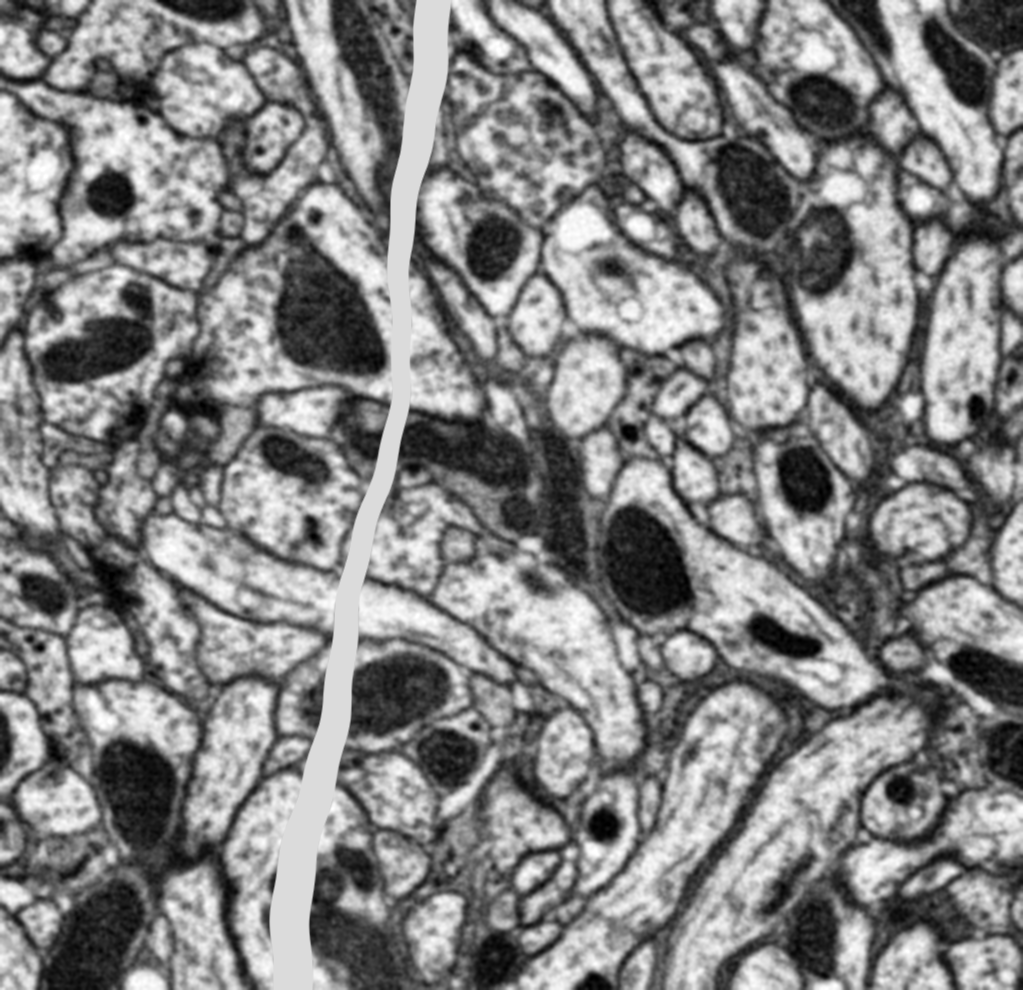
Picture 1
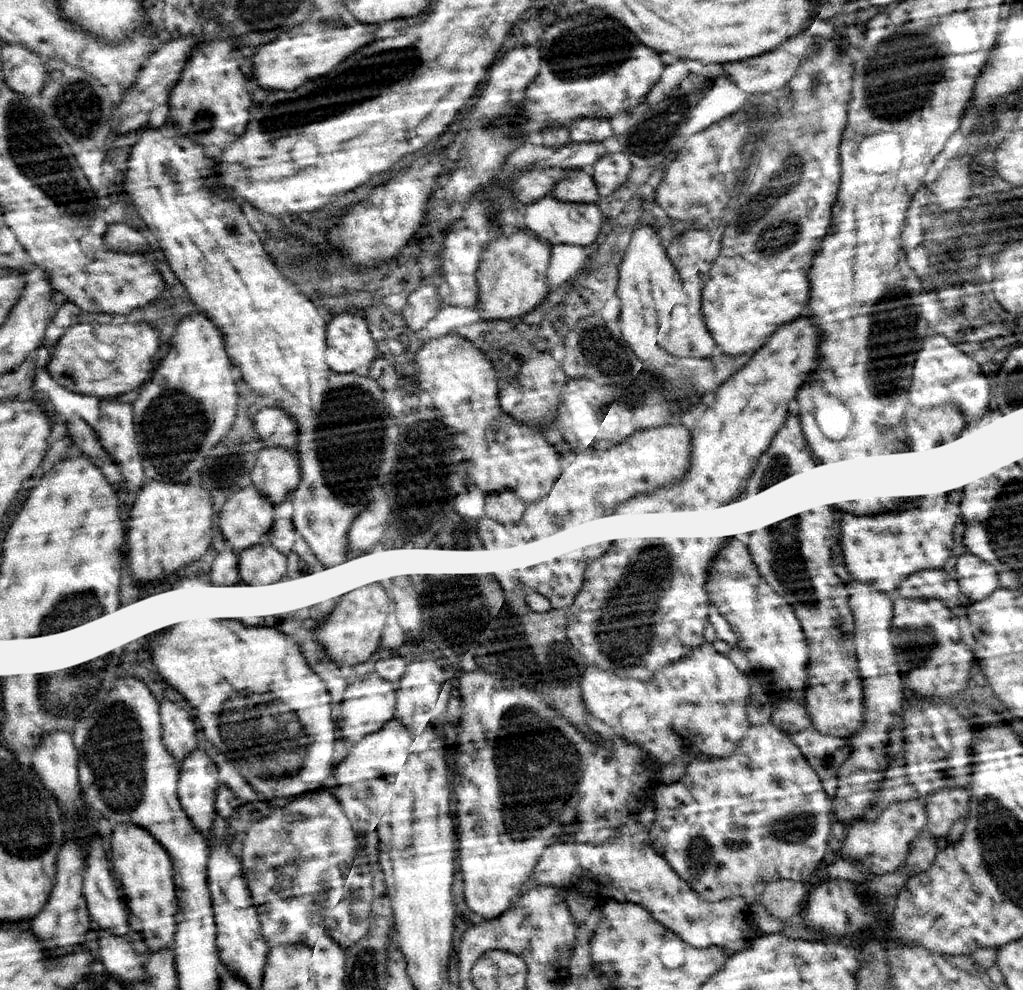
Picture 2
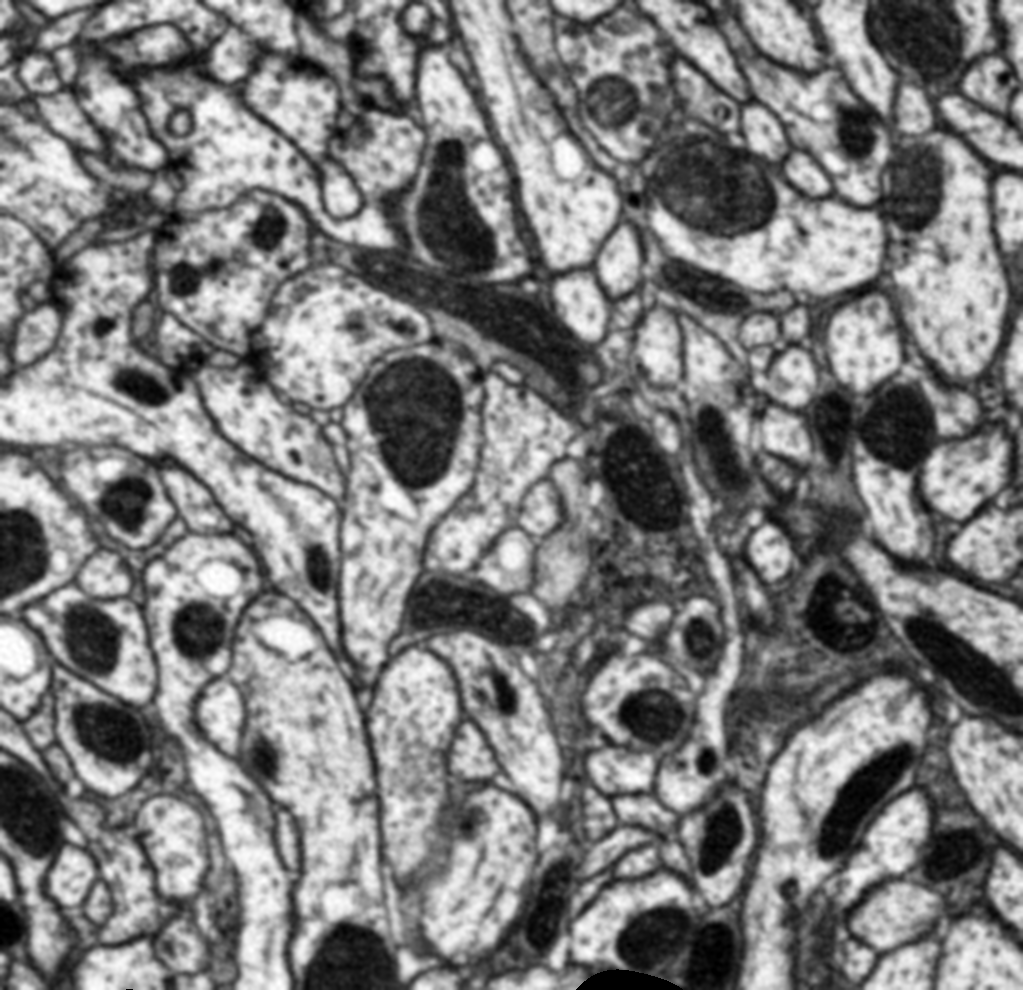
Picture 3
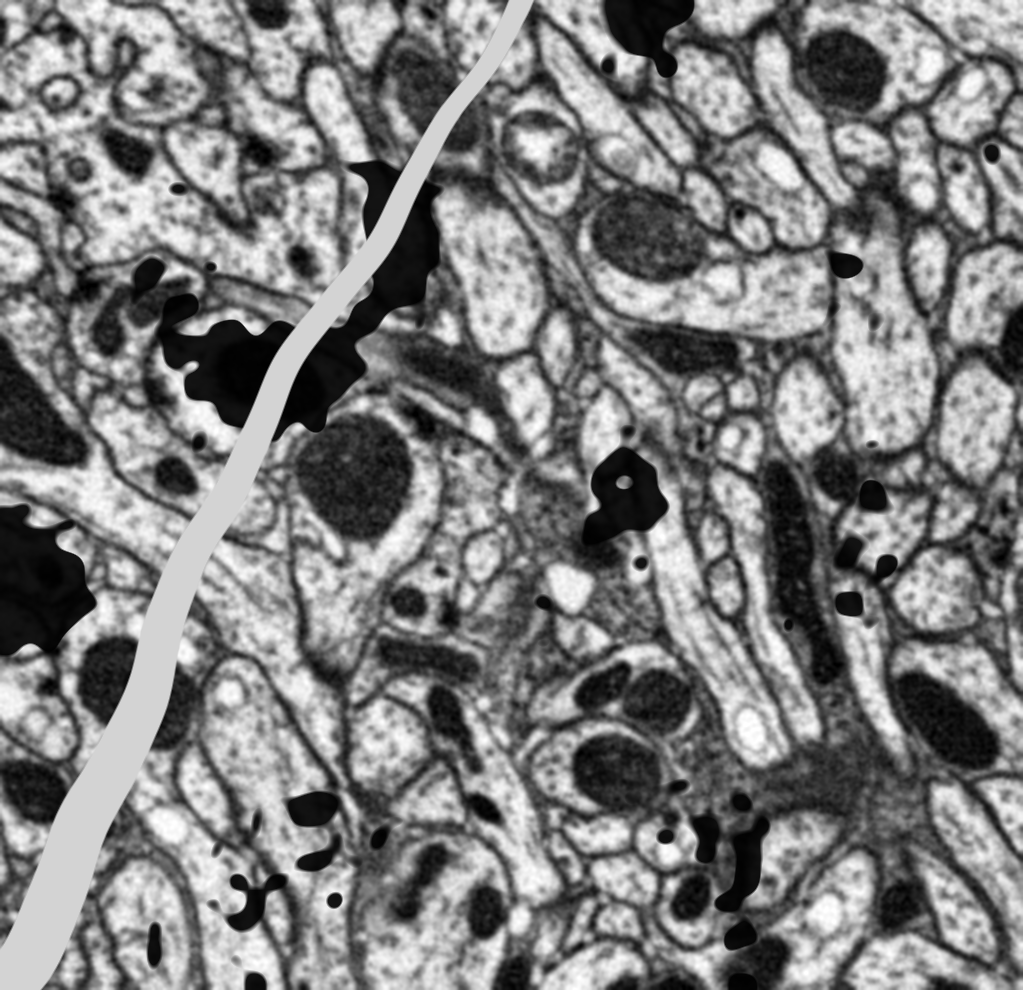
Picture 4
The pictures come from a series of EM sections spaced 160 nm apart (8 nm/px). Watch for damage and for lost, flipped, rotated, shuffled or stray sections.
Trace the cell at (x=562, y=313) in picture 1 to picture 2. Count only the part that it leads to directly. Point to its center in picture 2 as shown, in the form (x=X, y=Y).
(x=367, y=703)

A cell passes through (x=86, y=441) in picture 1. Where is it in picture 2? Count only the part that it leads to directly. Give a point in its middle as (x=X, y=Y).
(x=826, y=754)

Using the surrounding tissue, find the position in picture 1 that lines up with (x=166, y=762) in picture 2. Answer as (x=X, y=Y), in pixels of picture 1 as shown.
(x=703, y=213)

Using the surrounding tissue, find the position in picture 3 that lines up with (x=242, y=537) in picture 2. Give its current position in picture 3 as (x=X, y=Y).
(x=792, y=338)

